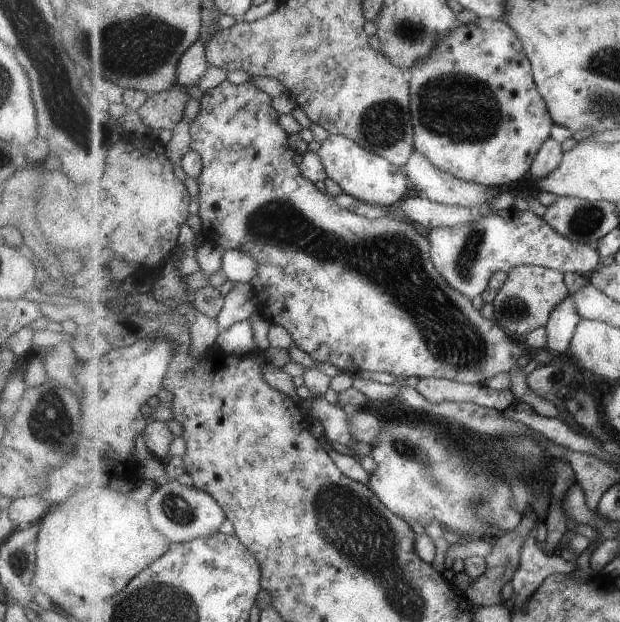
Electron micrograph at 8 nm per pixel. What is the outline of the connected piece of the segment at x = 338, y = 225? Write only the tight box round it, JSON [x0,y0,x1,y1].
[190,81,582,432]

